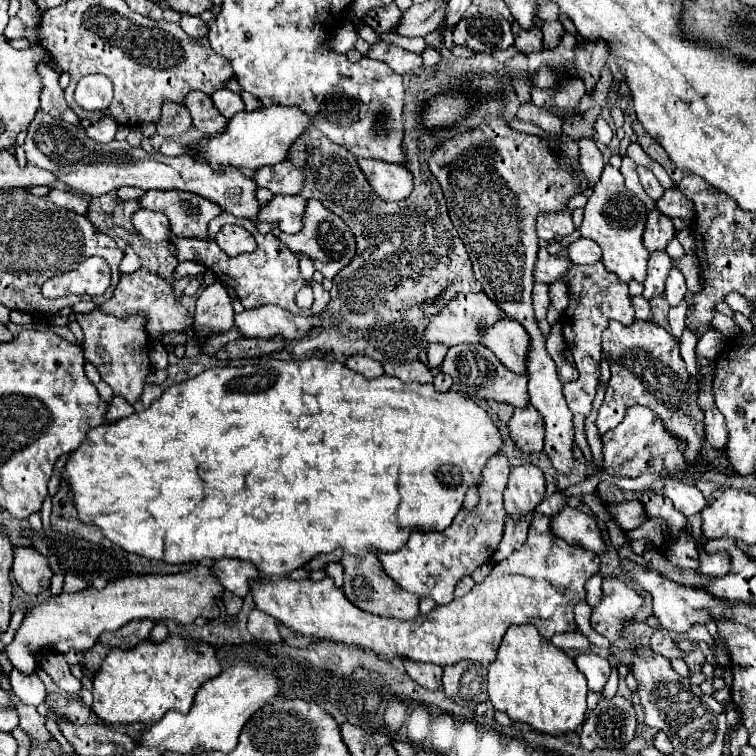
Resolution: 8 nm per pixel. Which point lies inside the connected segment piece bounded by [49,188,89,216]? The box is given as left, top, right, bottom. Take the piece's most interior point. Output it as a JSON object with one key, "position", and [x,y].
{"position":[68,200]}

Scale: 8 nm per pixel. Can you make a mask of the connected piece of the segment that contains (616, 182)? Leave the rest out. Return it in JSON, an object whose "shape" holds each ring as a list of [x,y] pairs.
{"shape":[[[605,166],[599,182],[593,186],[593,194],[589,196],[583,208],[583,222],[581,222],[581,236],[595,240],[601,250],[601,262],[607,272],[613,272],[623,282],[643,282],[645,280],[645,266],[649,260],[649,252],[643,246],[643,228],[647,222],[647,208],[645,204],[625,188],[623,176],[617,168]]]}

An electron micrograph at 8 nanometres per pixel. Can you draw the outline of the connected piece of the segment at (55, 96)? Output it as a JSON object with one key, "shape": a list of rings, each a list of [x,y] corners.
{"shape":[[[43,61],[37,66],[42,82],[43,90],[40,96],[40,108],[53,118],[63,118],[75,126],[81,126],[81,120],[75,116],[75,112],[67,106],[63,98],[63,90],[59,86],[59,74],[55,74]]]}

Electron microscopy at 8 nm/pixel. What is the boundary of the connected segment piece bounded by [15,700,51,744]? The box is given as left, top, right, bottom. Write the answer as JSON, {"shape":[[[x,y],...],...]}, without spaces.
{"shape":[[[15,700],[17,704],[17,714],[19,714],[19,720],[21,720],[21,728],[33,736],[39,744],[45,744],[51,740],[51,734],[45,730],[45,718],[37,714],[37,710],[33,706],[27,706],[27,704],[21,704],[19,700]]]}

